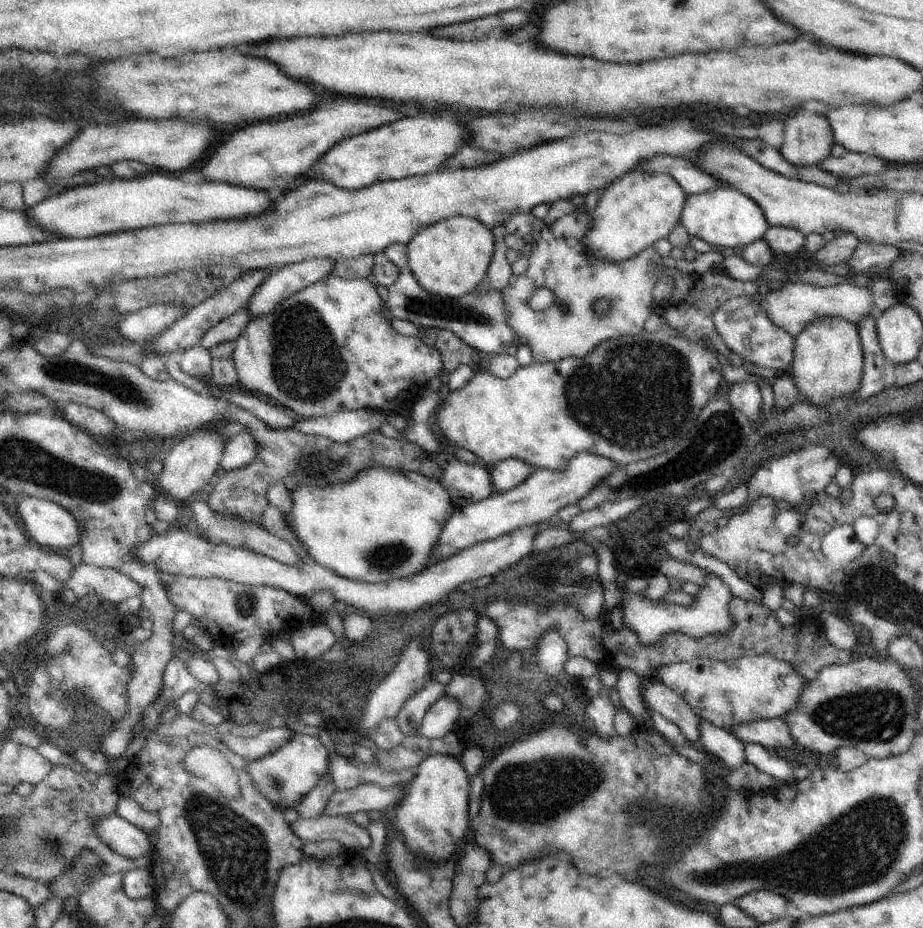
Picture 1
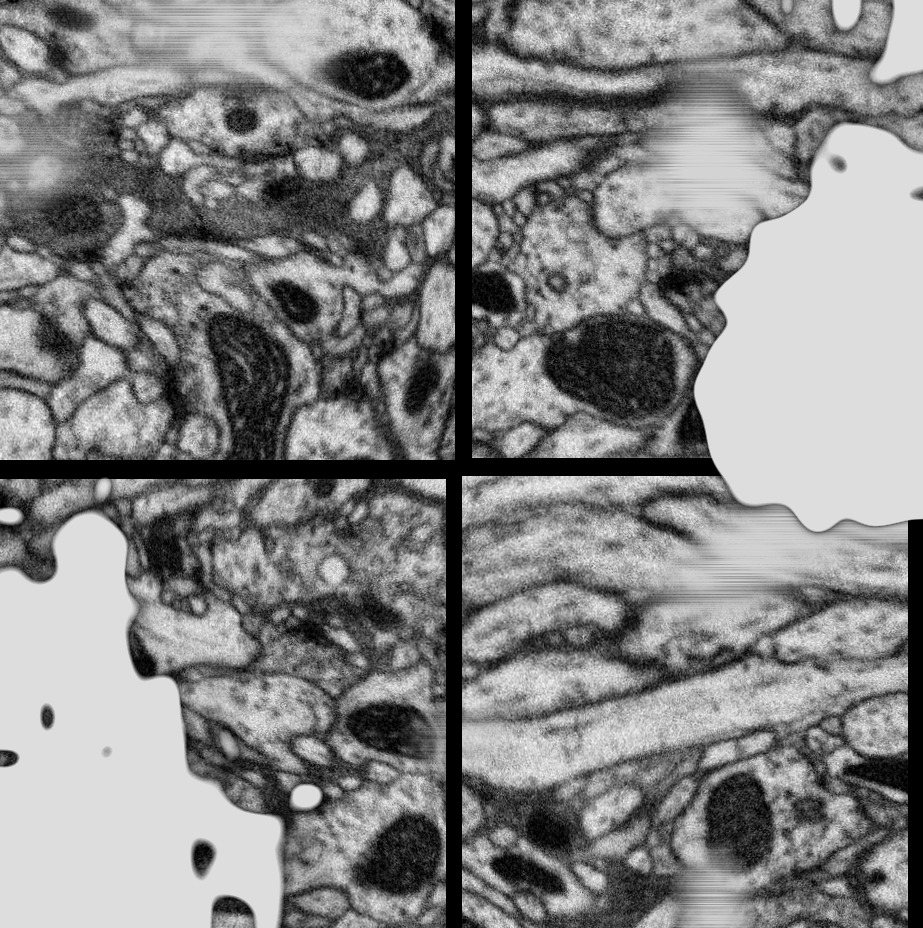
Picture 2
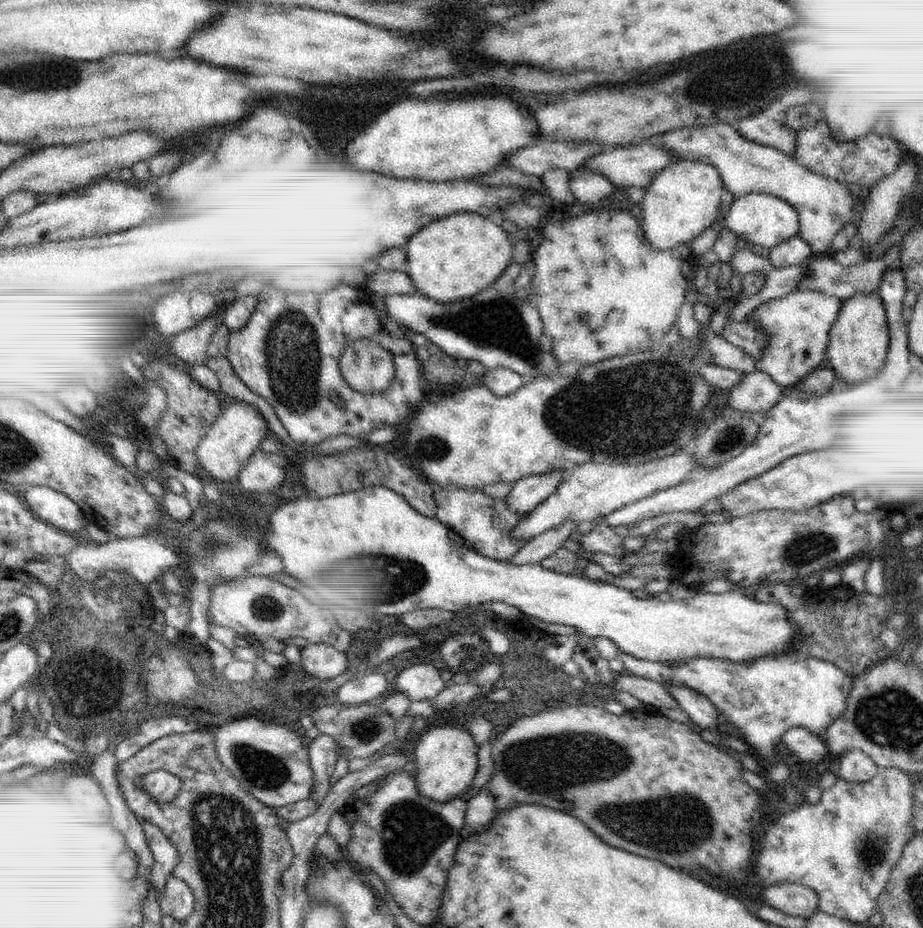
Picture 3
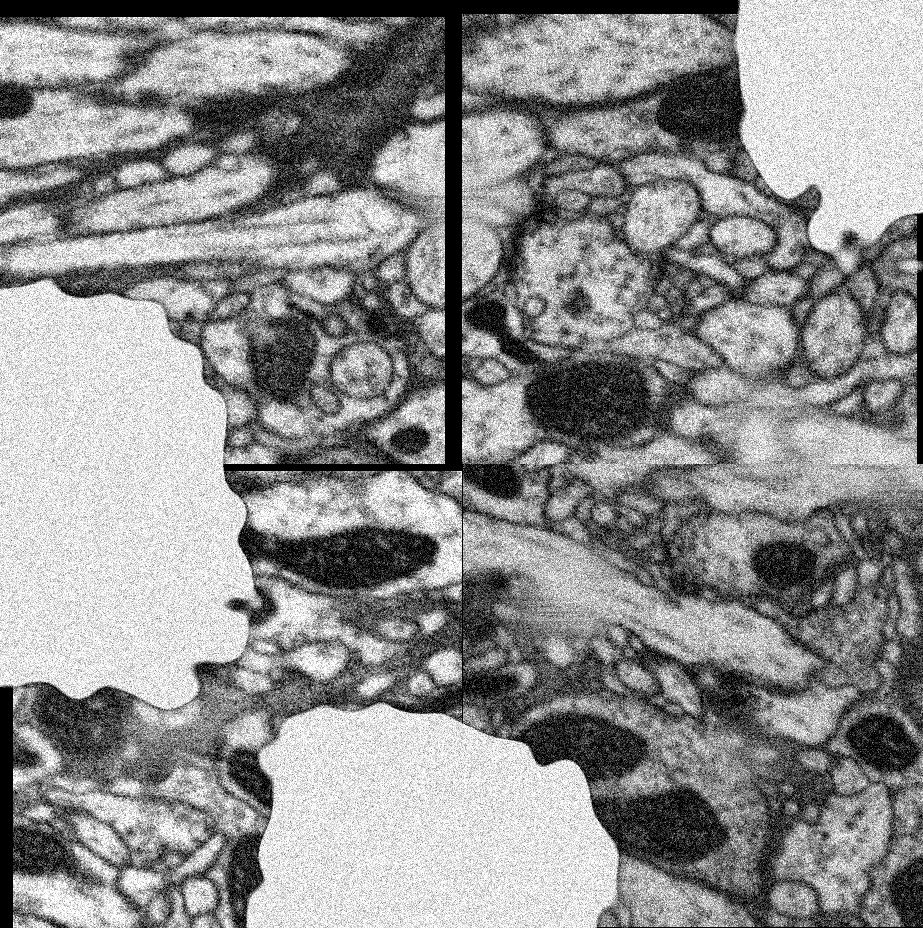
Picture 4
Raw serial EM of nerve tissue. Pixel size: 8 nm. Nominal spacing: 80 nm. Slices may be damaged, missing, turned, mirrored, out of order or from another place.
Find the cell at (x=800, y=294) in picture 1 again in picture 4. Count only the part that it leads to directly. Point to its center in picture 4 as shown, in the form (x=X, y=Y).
(x=753, y=339)

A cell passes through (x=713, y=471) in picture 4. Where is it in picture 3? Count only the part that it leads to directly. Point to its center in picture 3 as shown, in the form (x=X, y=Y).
(x=802, y=482)

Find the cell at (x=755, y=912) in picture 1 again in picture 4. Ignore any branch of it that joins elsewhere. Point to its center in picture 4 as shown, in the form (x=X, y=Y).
(x=793, y=899)

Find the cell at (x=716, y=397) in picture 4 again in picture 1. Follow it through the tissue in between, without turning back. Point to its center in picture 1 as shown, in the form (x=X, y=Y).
(x=746, y=396)

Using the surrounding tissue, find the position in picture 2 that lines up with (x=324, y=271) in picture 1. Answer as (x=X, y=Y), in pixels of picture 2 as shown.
(x=758, y=744)

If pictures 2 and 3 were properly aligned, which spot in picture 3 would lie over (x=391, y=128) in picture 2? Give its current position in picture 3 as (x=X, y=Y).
(x=406, y=625)

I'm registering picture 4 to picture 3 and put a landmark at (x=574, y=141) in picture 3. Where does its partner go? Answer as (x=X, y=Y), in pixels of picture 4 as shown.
(x=561, y=157)

